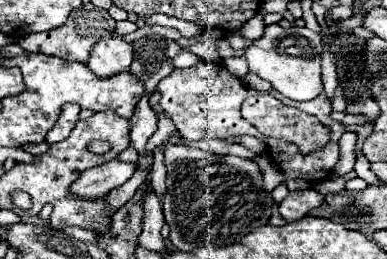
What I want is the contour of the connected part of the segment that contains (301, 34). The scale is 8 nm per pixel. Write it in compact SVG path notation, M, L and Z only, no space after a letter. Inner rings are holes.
M279 24L267 26L265 34L255 40L253 46L245 48L245 58L249 70L269 80L277 92L291 100L313 100L323 92L323 74L321 74L321 34L309 28L281 28Z

